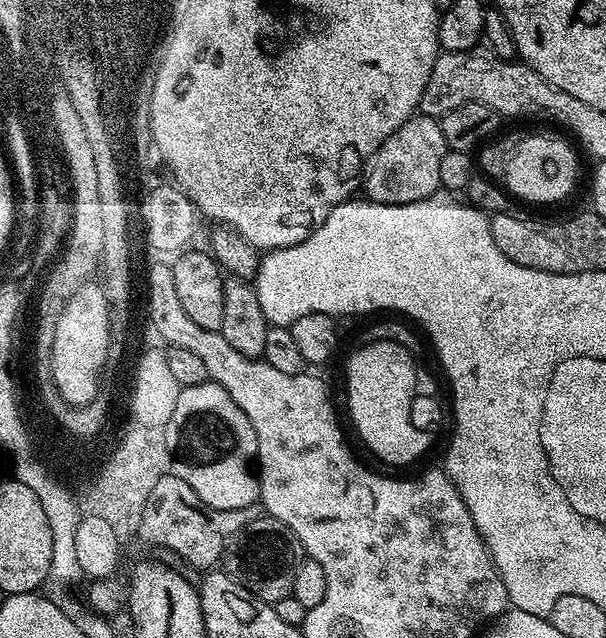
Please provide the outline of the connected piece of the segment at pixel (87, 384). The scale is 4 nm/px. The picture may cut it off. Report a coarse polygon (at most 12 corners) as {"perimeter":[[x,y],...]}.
{"perimeter":[[97,285],[71,295],[51,362],[67,404],[93,396],[111,352]]}

